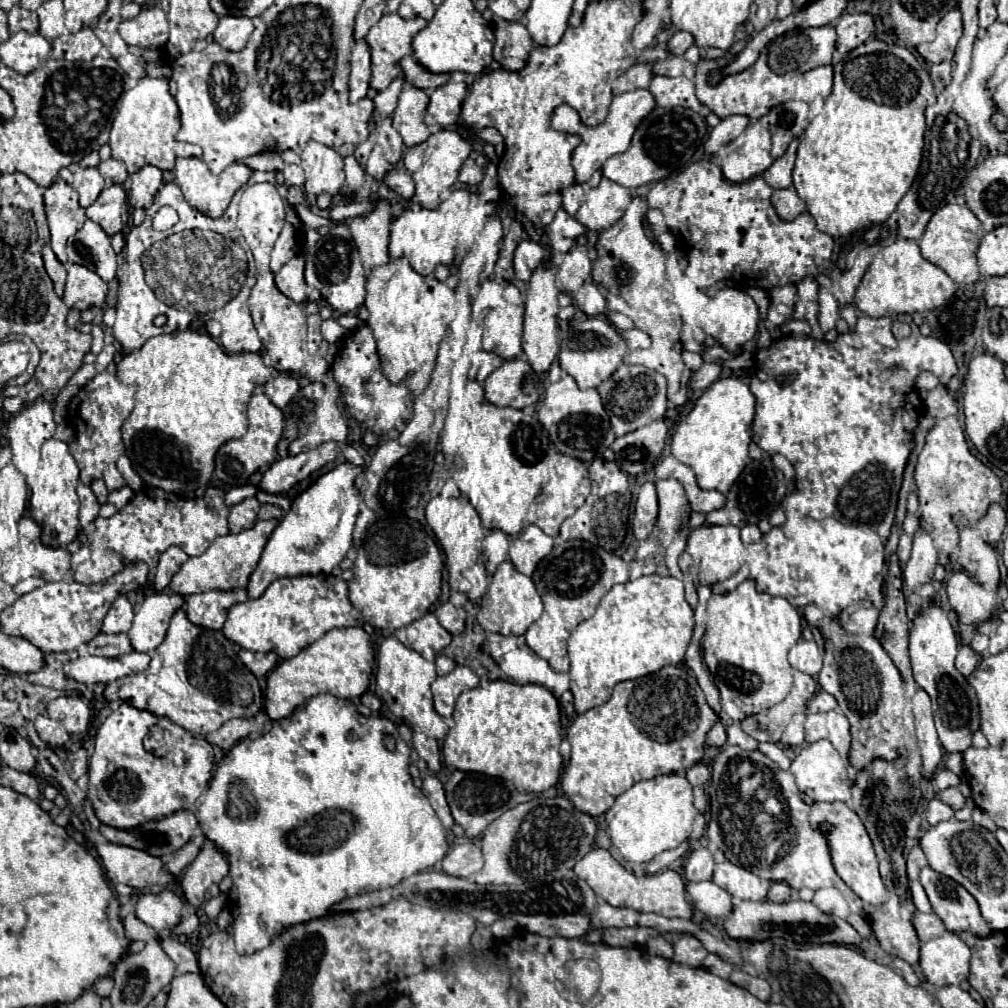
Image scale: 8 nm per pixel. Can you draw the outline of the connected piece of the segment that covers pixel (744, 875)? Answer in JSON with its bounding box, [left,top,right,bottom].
[712,861,770,901]

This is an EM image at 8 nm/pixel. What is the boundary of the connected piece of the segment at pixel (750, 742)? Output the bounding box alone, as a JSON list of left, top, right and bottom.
[726,723,756,749]

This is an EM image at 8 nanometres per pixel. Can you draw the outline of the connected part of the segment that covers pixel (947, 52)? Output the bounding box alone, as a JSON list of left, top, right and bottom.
[916,9,962,63]

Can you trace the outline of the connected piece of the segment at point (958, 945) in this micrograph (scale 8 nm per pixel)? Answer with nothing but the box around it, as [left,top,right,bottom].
[920,933,970,987]

